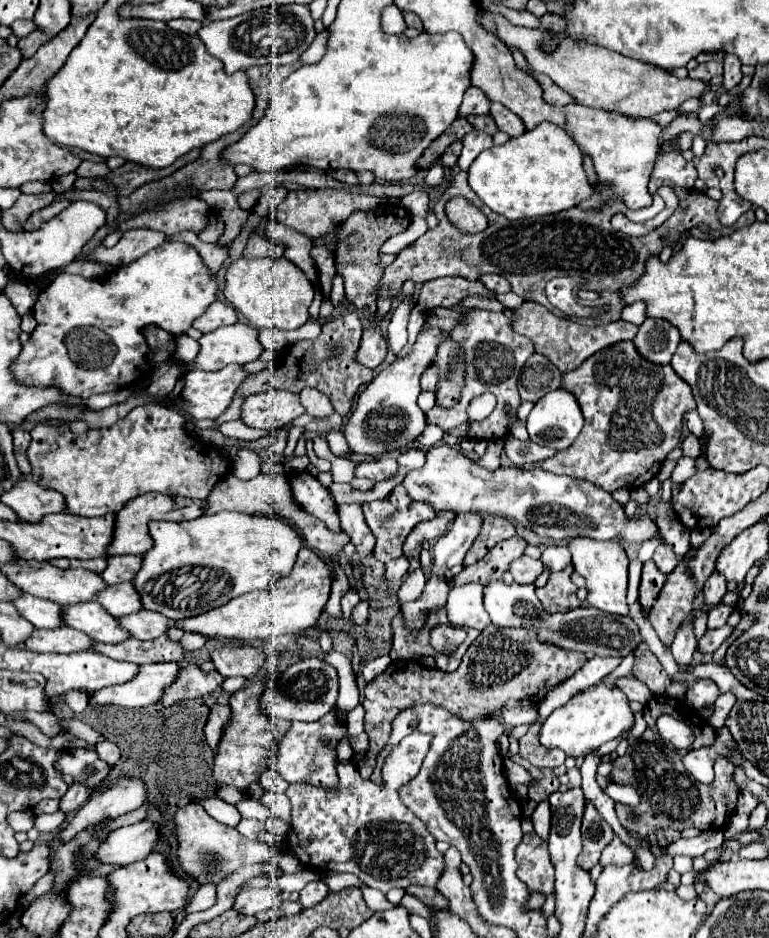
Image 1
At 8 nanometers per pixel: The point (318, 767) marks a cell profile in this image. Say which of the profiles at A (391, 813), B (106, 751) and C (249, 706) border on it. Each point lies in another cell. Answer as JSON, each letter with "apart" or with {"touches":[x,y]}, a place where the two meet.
{"A":{"touches":[317,784]},"B":"apart","C":{"touches":[278,739]}}

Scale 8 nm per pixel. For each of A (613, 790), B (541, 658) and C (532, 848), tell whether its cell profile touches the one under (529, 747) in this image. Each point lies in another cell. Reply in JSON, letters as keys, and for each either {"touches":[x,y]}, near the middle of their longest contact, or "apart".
{"A":"apart","B":"apart","C":"apart"}

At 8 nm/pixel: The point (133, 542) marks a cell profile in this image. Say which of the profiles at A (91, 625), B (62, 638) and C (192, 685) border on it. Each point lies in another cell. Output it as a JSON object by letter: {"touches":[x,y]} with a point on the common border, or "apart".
{"A":"apart","B":"apart","C":"apart"}

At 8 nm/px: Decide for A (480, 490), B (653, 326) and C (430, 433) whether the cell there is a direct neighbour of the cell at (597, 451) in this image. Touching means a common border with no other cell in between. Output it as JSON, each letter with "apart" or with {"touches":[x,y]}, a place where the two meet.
{"A":{"touches":[573,476]},"B":{"touches":[646,359]},"C":"apart"}

